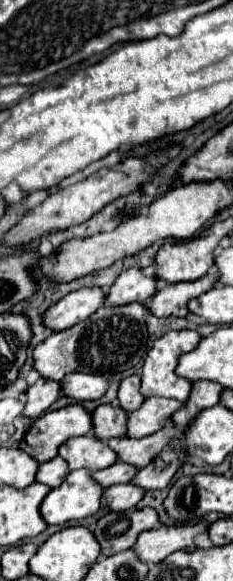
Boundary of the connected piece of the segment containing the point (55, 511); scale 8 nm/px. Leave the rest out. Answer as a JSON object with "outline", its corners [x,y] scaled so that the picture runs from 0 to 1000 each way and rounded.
{"outline":[[[339,807],[305,811],[279,828],[202,849],[167,880],[202,904],[279,904],[305,897],[348,897],[433,873],[442,838],[391,821],[391,811]]]}

